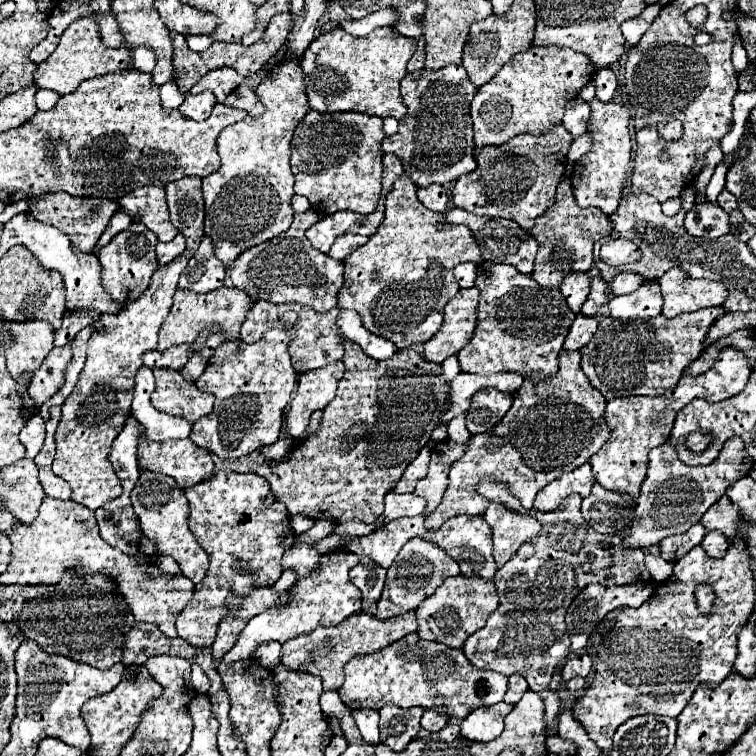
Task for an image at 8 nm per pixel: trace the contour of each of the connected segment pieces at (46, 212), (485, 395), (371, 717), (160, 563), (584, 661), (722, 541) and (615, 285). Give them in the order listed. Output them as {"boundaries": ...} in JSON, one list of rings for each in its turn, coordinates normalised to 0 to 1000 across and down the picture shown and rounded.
{"boundaries":[[[[74,254],[74,257],[61,257],[56,265],[50,265],[50,270],[45,270],[40,275],[40,283],[53,294],[79,302],[85,310],[90,310],[93,320],[103,331],[122,333],[132,310],[138,307],[138,302],[143,299],[146,288],[153,278],[156,278],[156,270],[143,262],[103,262],[103,259],[93,259],[87,254]]],[[[656,513],[635,516],[624,524],[624,534],[616,545],[616,566],[624,574],[635,574],[648,569],[677,537],[680,524],[672,519],[661,519]]],[[[468,939],[466,950],[474,958],[474,966],[479,968],[479,976],[497,987],[500,984],[500,942],[497,939]]],[[[206,735],[206,749],[224,763],[239,761],[239,754],[235,745],[224,735]]],[[[772,862],[772,865],[759,868],[749,876],[749,881],[743,884],[743,899],[751,902],[761,894],[774,897],[780,892],[780,886],[783,886],[783,870],[778,862]]],[[[942,701],[942,704],[937,704],[937,706],[931,709],[931,714],[929,714],[926,722],[934,728],[937,735],[942,735],[942,738],[955,738],[955,735],[963,730],[963,725],[966,725],[966,714],[958,712],[958,706]]],[[[817,360],[817,362],[812,362],[812,368],[804,373],[804,386],[807,386],[810,392],[833,389],[833,386],[841,384],[849,373],[852,373],[852,368],[844,365],[841,360]]]]}

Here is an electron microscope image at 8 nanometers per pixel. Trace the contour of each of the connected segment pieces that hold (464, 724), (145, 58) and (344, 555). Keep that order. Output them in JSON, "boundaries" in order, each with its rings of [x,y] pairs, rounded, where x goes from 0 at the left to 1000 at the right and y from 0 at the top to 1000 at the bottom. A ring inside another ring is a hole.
{"boundaries":[[[[659,929],[656,934],[638,934],[635,939],[624,939],[619,950],[608,955],[608,968],[619,979],[648,981],[664,971],[667,947],[677,939],[675,931]]],[[[177,63],[177,71],[175,71],[175,82],[180,85],[177,90],[188,93],[188,95],[198,95],[204,90],[204,69],[198,63]]],[[[442,728],[442,730],[429,733],[423,741],[426,741],[423,757],[394,767],[394,772],[389,775],[389,783],[386,783],[386,794],[381,796],[378,804],[354,807],[349,812],[341,812],[339,817],[333,817],[325,825],[325,831],[315,841],[315,849],[296,868],[296,876],[312,876],[312,873],[331,870],[341,854],[354,852],[360,847],[378,849],[394,839],[413,836],[421,825],[444,828],[452,820],[458,820],[463,812],[471,812],[471,807],[476,807],[476,802],[479,802],[476,780],[460,765],[460,757],[474,746],[474,735],[460,728]]]]}

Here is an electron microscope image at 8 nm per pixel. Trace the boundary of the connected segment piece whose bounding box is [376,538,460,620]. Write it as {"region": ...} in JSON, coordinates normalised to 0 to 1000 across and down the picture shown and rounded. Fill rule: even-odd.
{"region":[[[542,712],[529,728],[529,741],[524,741],[513,751],[513,765],[511,765],[505,788],[497,796],[497,817],[511,820],[511,817],[521,817],[542,807],[550,807],[553,799],[587,770],[587,765],[606,762],[606,759],[608,754],[603,743],[587,728],[582,728],[582,722],[561,712]]]}

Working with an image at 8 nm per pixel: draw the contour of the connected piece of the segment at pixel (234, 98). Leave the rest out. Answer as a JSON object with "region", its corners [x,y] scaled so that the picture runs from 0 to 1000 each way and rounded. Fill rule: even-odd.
{"region":[[[317,111],[312,119],[307,119],[302,124],[302,130],[296,132],[296,138],[304,140],[304,143],[325,146],[331,156],[339,156],[339,153],[349,151],[349,140],[347,140],[341,124],[331,114],[325,114],[325,111]]]}

